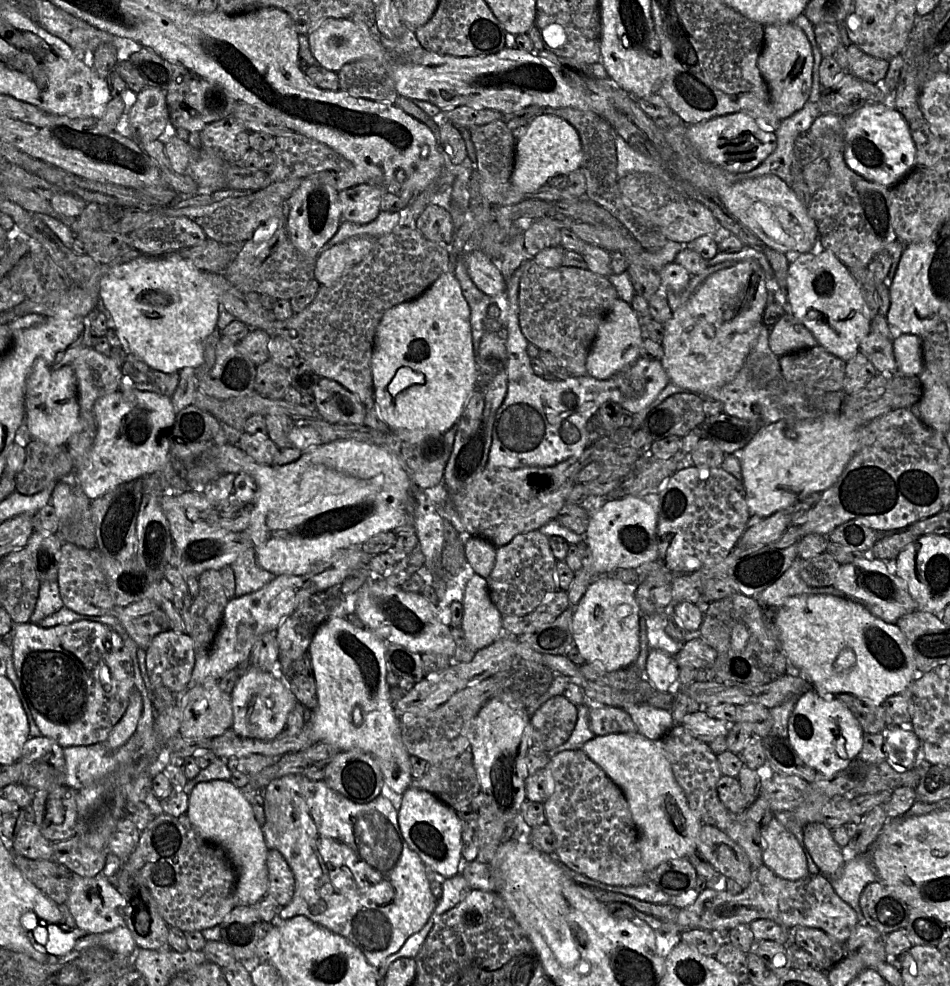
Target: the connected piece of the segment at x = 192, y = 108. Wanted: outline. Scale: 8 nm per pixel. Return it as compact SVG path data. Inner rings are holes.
M198 75L191 80L183 78L176 87L166 93L171 127L186 130L188 133L200 133L209 124L232 115L237 101L221 86Z

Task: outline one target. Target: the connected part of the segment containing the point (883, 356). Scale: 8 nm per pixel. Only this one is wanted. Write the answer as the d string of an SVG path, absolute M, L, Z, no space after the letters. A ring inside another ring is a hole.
M870 331L859 351L872 363L877 374L897 373L892 340Z

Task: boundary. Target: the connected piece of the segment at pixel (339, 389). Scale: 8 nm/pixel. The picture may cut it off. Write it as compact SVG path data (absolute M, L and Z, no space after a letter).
M321 377L313 396L324 420L340 424L364 424L365 406L355 394L338 382Z

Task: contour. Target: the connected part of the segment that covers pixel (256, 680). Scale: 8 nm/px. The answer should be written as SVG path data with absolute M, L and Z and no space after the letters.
M251 664L239 677L231 694L233 709L232 728L243 738L269 740L280 734L289 713L298 702L286 682L274 671L263 671Z

